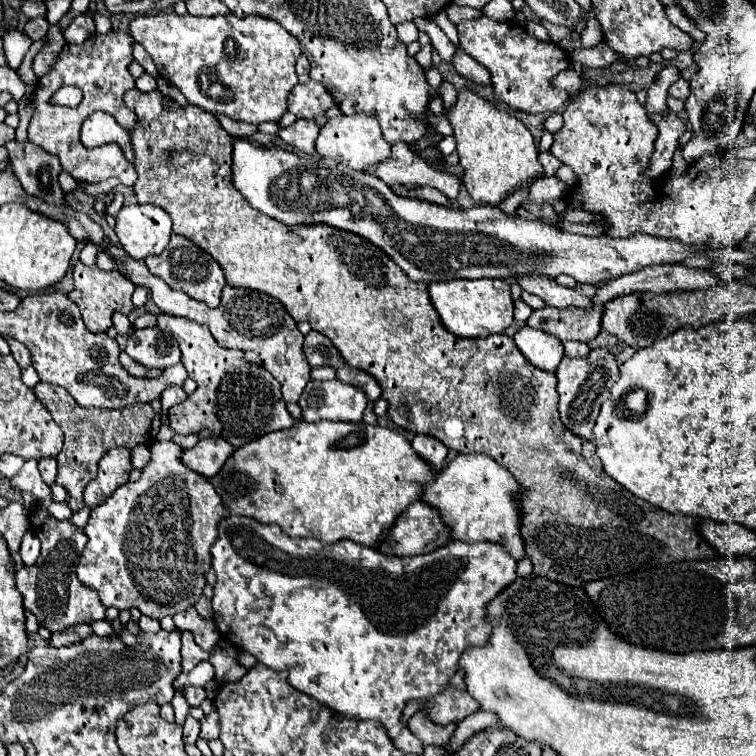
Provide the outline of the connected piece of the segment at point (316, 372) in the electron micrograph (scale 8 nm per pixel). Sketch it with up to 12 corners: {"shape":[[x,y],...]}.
{"shape":[[330,366],[312,368],[312,380],[334,380],[336,370]]}

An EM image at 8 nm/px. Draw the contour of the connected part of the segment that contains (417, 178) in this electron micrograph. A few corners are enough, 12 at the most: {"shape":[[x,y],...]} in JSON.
{"shape":[[404,142],[366,174],[394,184],[432,186],[452,200],[456,176],[436,172]]}

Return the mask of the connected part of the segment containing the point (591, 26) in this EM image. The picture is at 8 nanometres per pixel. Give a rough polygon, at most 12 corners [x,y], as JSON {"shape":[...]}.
{"shape":[[592,6],[586,28],[580,36],[582,48],[594,48],[602,42],[600,24]]}

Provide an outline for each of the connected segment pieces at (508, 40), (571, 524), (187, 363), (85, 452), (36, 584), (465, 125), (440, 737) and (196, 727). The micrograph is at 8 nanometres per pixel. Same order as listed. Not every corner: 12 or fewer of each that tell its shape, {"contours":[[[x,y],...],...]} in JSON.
{"contours":[[[488,16],[456,28],[512,110],[552,114],[570,56]],[[124,94],[140,204],[522,486],[536,576],[714,558],[562,426],[506,334],[454,336],[378,246],[232,186],[232,136]],[[160,312],[198,388],[178,434],[234,448],[294,424],[280,384],[206,326]],[[64,388],[34,396],[64,432],[56,484],[72,512],[110,448],[156,442],[150,404],[80,408]],[[32,510],[42,550],[16,572],[26,610],[52,634],[104,620],[74,576],[86,544],[66,520]],[[472,90],[446,116],[476,204],[544,178],[518,118]],[[422,712],[408,724],[424,746],[450,742],[456,724],[434,724]],[[188,716],[184,722],[184,742],[196,744],[200,722]]]}

